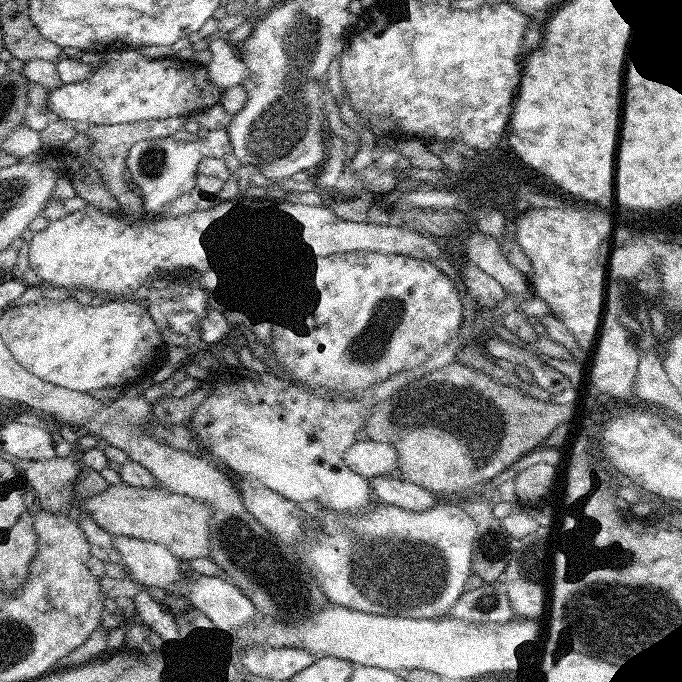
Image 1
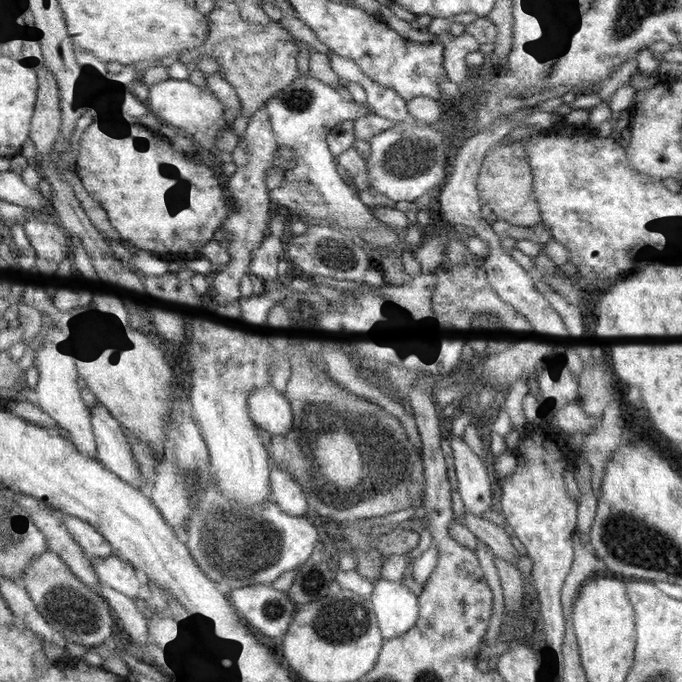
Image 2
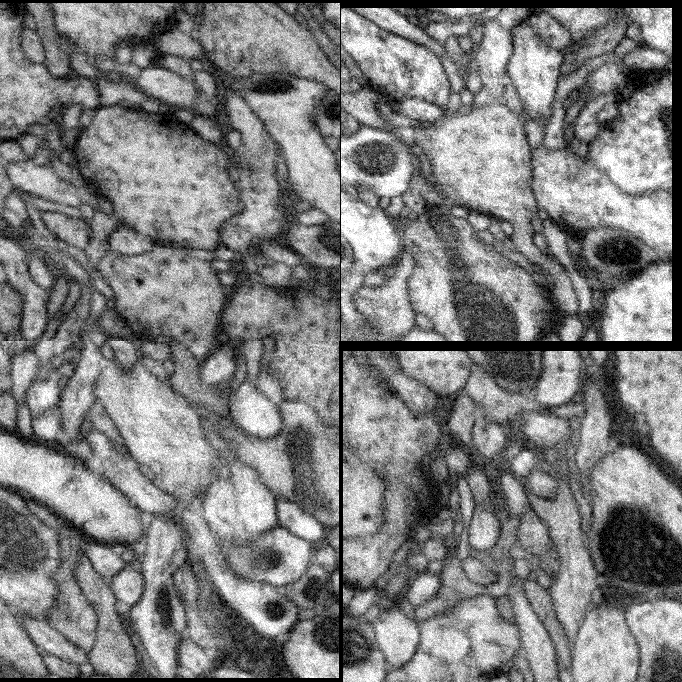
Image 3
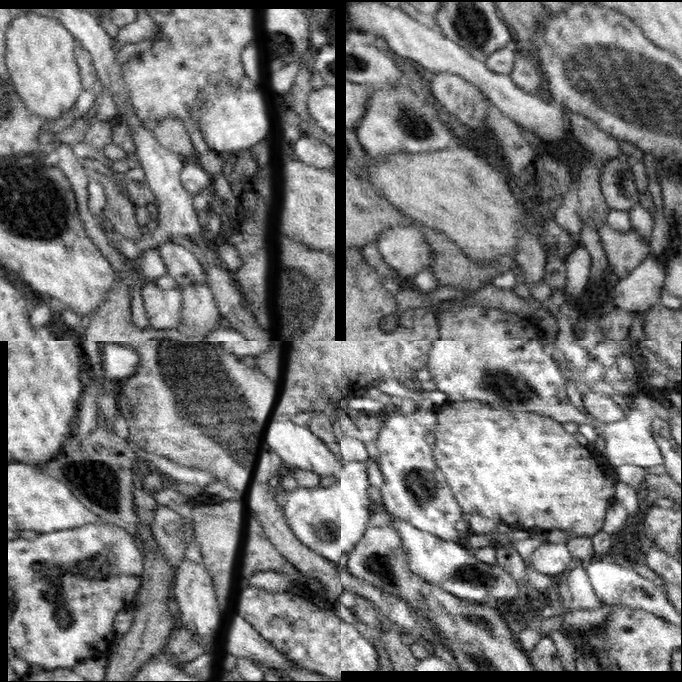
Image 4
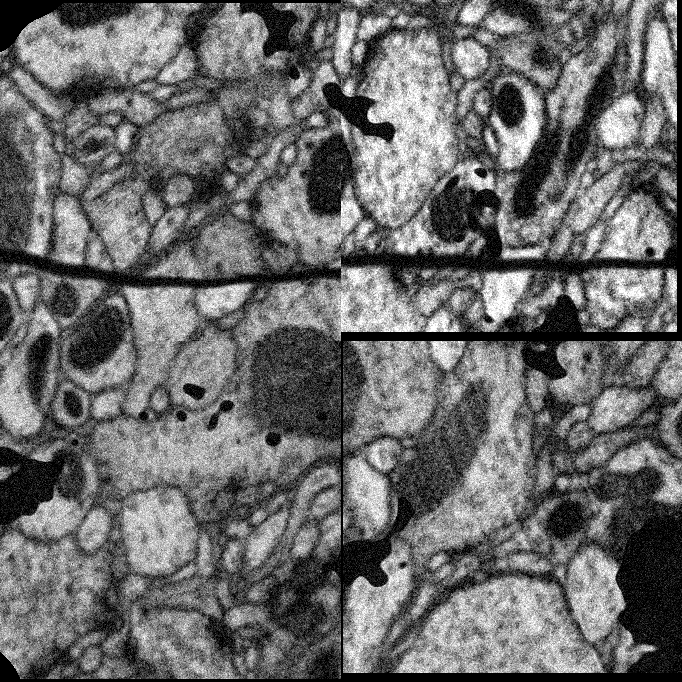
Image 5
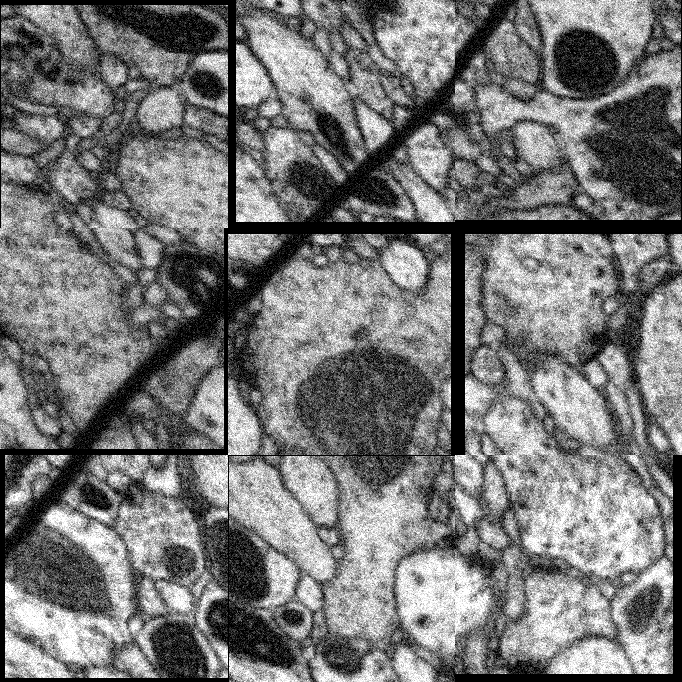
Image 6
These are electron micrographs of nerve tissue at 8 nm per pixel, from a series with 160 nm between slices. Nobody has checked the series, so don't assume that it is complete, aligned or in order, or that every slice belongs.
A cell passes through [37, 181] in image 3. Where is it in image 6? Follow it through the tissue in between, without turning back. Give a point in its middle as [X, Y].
[113, 220]

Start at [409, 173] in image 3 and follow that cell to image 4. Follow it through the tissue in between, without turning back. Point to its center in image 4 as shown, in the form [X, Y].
[337, 522]

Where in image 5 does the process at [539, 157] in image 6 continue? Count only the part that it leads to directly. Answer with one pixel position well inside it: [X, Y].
[617, 408]

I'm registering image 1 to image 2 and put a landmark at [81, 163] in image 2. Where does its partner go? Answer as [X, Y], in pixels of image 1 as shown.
[21, 363]

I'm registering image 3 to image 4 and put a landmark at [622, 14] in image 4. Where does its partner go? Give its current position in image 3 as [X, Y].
[16, 623]

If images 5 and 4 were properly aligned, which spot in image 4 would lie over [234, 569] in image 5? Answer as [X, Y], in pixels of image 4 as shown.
[167, 171]

